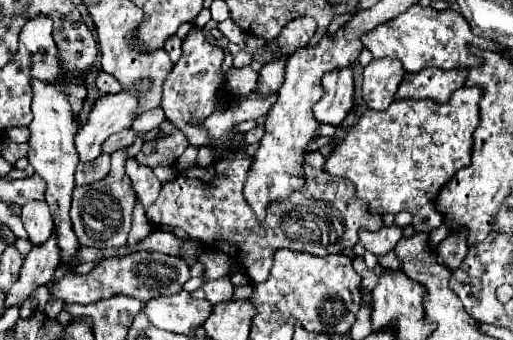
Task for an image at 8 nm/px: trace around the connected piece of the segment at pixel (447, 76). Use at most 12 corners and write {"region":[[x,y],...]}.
{"region":[[420,70],[406,74],[402,98],[446,102],[466,82],[468,70]]}

